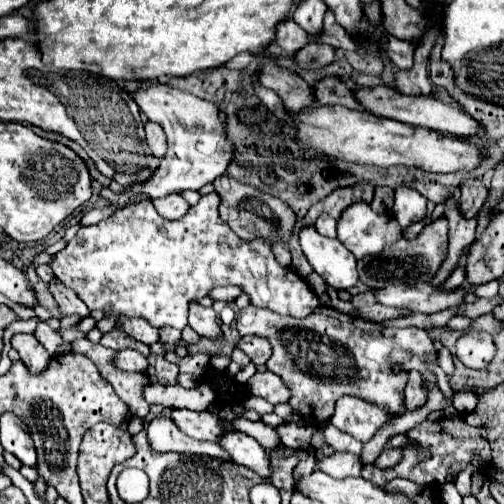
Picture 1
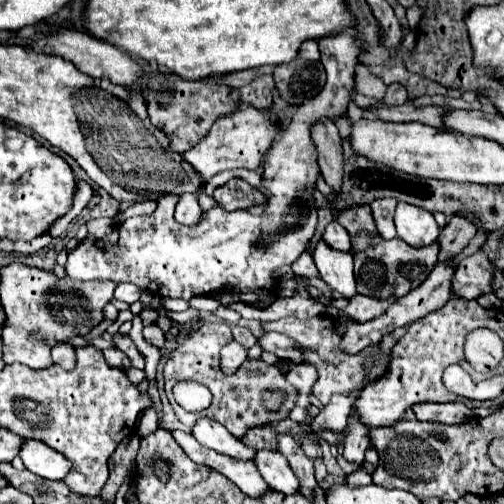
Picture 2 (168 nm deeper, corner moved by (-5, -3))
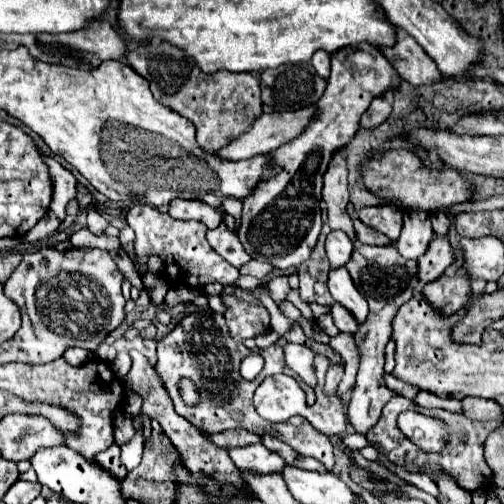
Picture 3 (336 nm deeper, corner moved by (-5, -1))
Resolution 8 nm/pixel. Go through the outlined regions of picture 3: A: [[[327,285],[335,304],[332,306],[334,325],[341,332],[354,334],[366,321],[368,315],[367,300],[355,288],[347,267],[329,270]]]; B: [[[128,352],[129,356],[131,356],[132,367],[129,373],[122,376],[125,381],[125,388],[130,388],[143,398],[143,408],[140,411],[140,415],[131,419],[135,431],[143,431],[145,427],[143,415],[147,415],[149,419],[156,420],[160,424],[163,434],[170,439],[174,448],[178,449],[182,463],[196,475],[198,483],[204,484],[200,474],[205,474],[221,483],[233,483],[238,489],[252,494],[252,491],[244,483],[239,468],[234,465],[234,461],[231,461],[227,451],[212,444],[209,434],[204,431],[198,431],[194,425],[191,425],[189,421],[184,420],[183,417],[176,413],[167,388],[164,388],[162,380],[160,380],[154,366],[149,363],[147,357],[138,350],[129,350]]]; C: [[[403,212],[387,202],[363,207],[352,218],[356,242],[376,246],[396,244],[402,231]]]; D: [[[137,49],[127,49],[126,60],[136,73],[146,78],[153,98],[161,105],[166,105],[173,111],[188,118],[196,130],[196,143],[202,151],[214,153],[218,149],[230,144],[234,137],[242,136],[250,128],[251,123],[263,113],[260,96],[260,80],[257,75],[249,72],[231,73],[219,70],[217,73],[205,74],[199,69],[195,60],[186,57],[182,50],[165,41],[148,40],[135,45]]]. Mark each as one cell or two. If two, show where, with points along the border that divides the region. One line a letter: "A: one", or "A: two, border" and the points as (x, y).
A: two, border (335, 302), (339, 302), (345, 307), (360, 323)
B: one
C: two, border (354, 216), (382, 232), (392, 243)
D: one

